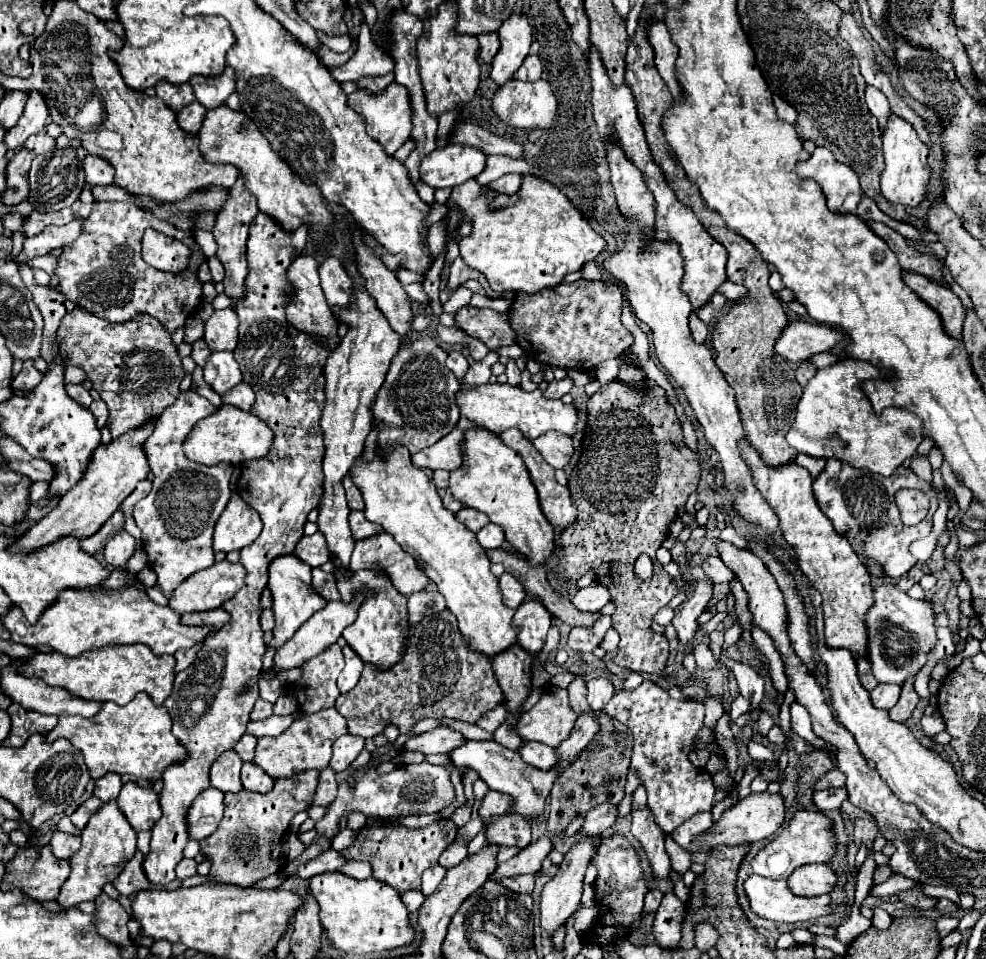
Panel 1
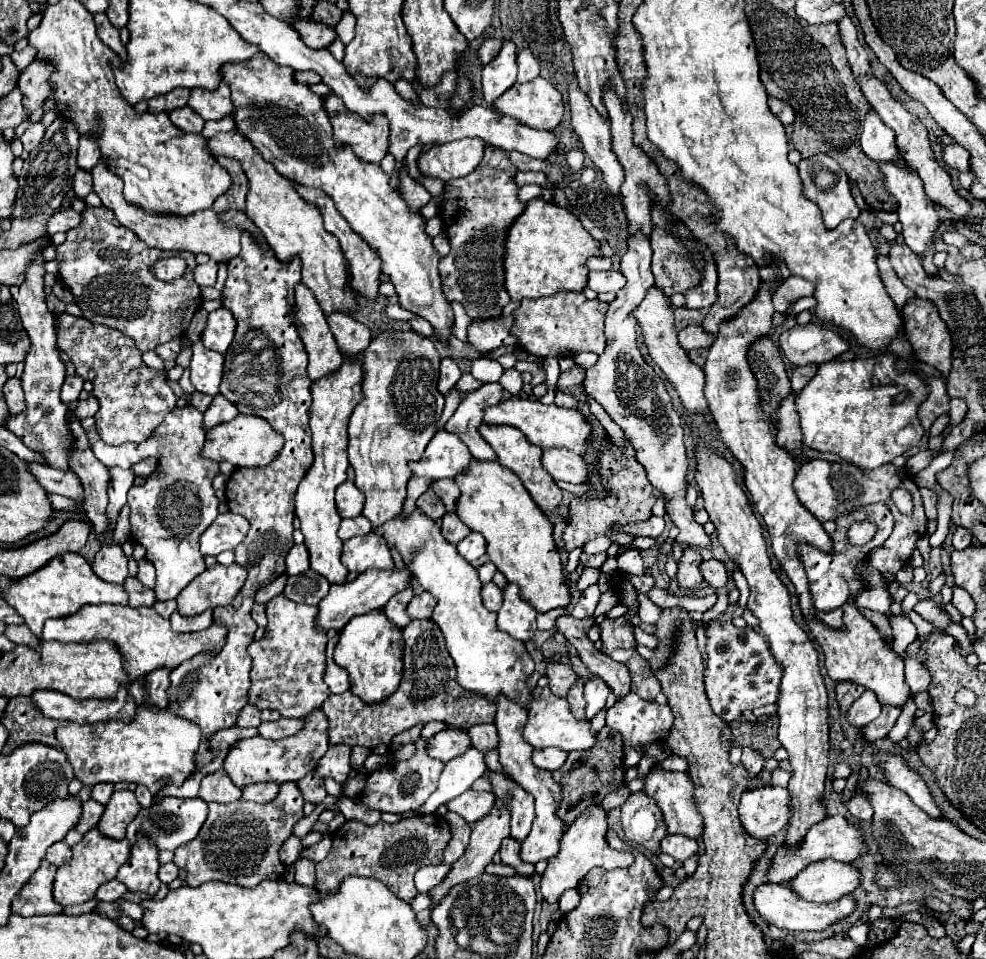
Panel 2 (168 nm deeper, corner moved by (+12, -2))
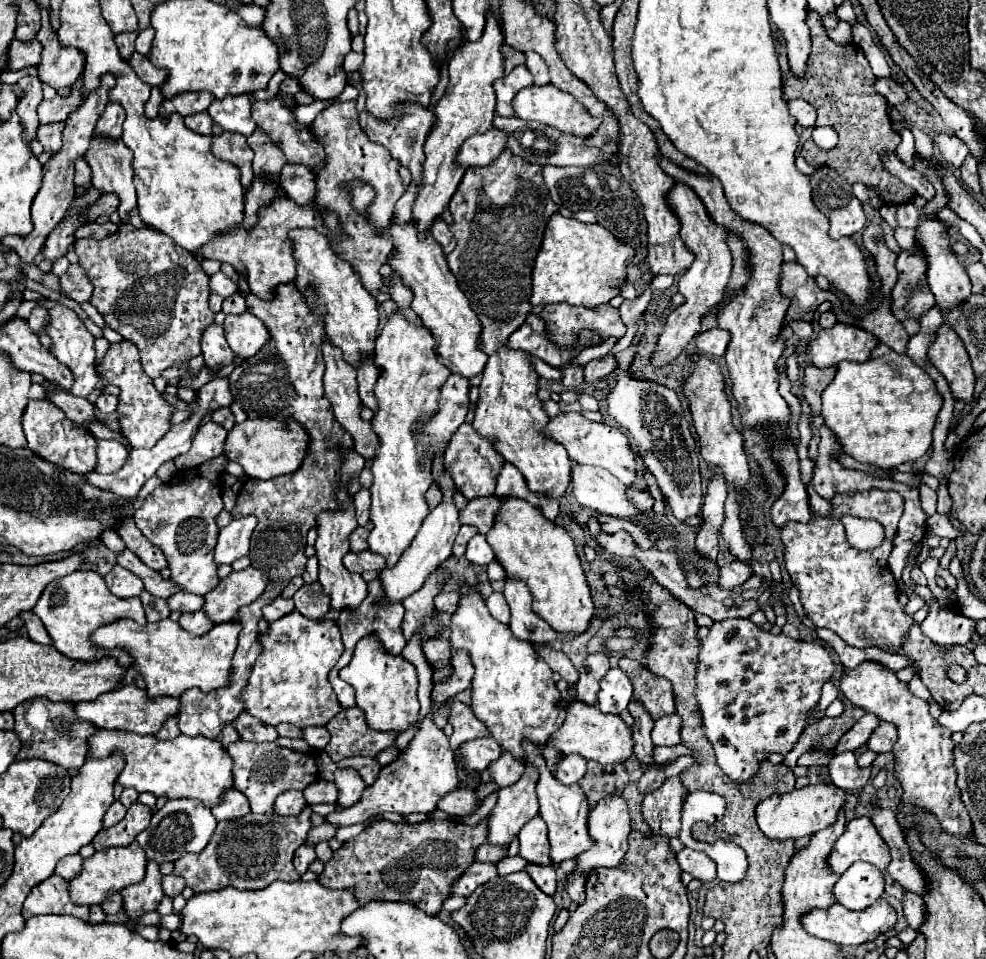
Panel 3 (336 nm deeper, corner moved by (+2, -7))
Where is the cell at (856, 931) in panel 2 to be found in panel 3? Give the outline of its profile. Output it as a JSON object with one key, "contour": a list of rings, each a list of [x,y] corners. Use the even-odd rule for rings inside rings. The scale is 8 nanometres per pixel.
{"contour":[[[906,890],[904,898],[902,898],[902,908],[904,908],[904,916],[906,916],[910,928],[918,930],[920,924],[924,922],[924,900],[922,900],[922,896]]]}

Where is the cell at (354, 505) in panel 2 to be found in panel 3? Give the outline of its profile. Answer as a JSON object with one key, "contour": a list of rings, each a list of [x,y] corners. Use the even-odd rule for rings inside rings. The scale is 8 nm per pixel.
{"contour":[[[362,488],[354,494],[354,508],[356,508],[356,520],[360,526],[366,526],[370,520],[370,490]]]}

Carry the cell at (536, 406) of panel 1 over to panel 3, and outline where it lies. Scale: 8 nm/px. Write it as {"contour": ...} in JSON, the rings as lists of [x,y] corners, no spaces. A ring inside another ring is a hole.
{"contour":[[[570,412],[570,414],[560,414],[548,422],[544,432],[554,438],[556,442],[564,444],[568,450],[568,456],[576,460],[578,464],[590,464],[590,466],[602,466],[610,470],[618,480],[622,480],[626,486],[632,486],[638,474],[636,468],[636,454],[630,448],[630,440],[624,432],[608,426],[608,424],[598,424],[586,420],[582,414]]]}

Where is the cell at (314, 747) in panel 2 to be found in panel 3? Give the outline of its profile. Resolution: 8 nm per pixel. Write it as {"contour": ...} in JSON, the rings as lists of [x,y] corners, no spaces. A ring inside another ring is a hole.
{"contour":[[[238,740],[236,744],[228,744],[226,750],[234,760],[234,786],[248,798],[252,812],[258,814],[274,814],[274,800],[280,792],[304,790],[318,778],[314,754],[300,754],[290,748],[278,746],[276,742],[256,744]]]}

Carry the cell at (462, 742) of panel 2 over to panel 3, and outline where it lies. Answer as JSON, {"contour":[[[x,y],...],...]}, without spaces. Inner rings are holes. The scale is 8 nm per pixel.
{"contour":[[[490,736],[488,738],[476,738],[476,740],[470,740],[466,742],[456,758],[468,768],[468,770],[486,770],[494,760],[498,760],[502,756],[502,748],[500,744],[496,744],[496,740],[492,740]]]}

